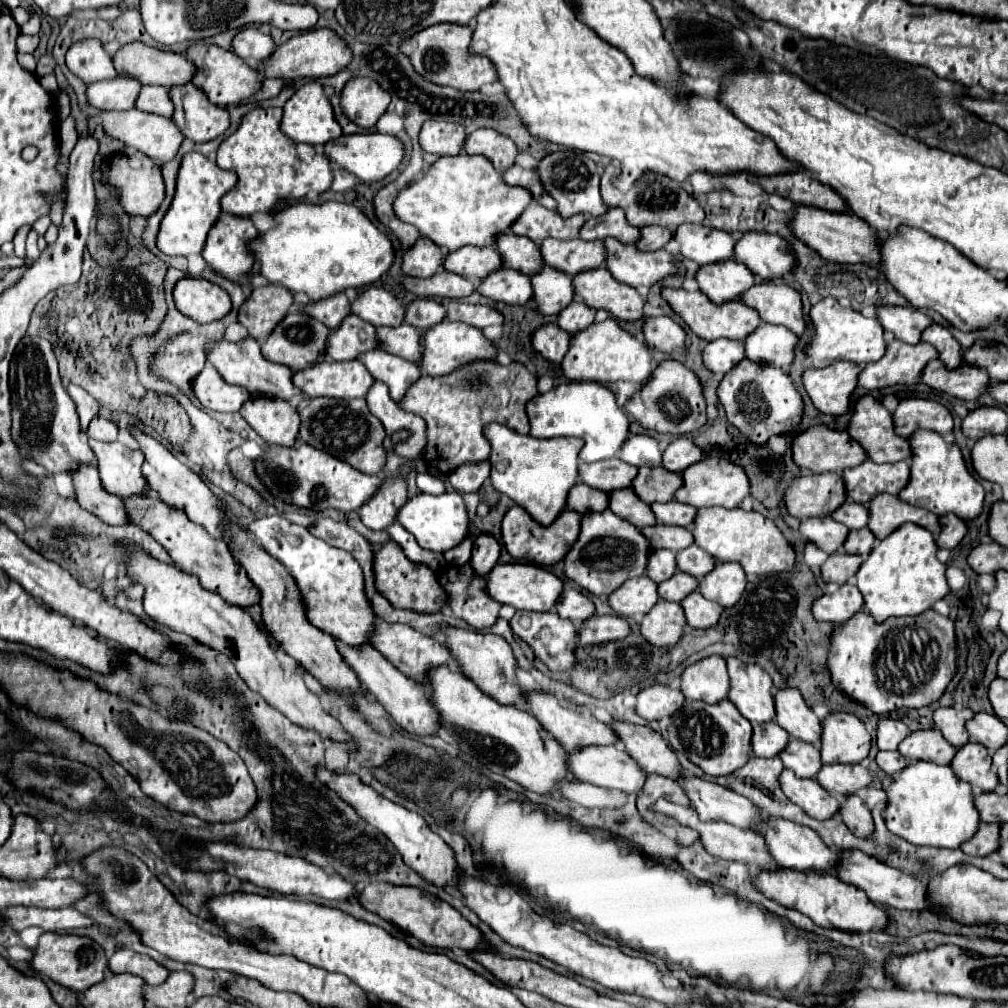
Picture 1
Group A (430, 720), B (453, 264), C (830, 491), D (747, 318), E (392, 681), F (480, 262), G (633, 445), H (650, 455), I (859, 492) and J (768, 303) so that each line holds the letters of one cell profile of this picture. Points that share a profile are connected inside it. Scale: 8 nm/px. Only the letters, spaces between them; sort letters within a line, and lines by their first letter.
A E
B F
C
D
G H
I
J

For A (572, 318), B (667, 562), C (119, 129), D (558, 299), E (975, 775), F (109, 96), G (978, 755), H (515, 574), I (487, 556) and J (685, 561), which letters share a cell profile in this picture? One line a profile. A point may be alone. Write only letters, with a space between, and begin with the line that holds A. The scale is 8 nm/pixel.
A
B
C
D
E G
F
H
I
J

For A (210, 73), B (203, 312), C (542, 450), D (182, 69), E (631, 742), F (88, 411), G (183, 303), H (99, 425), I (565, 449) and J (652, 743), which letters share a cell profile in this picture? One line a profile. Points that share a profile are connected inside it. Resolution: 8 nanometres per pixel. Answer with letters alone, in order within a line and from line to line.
A
B G
C I
D
E J
F
H

